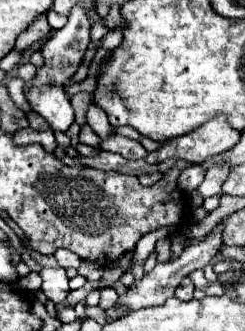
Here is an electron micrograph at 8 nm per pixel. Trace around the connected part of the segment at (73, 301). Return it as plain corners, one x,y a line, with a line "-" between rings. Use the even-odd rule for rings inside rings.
85,283
81,289
77,289
77,291
71,291
61,303
57,303
57,307
61,305
61,307
75,307
77,303
81,303
85,297
87,297
87,293
93,289
93,285
91,283

